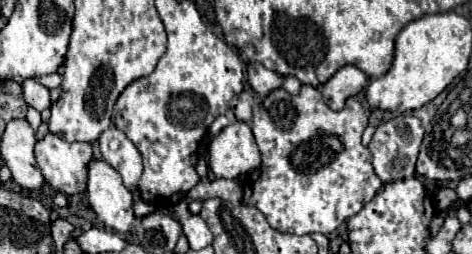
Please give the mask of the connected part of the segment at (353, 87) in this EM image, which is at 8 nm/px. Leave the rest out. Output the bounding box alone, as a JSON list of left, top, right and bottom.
[321,65,367,111]

